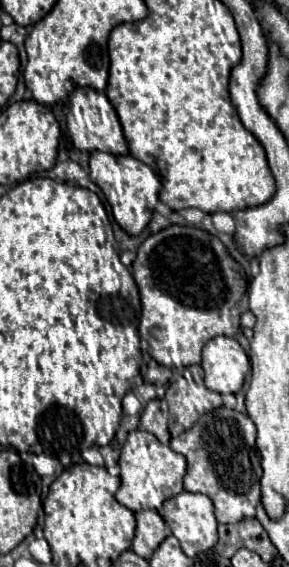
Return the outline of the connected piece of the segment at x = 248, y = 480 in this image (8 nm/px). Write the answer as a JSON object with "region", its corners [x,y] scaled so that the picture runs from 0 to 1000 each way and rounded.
{"region":[[[775,714],[706,728],[664,757],[588,774],[588,788],[651,813],[637,862],[720,873],[740,887],[754,922],[824,922],[844,912],[886,908],[886,891],[907,880],[893,859],[893,834],[907,841],[907,824],[879,774],[886,753],[872,739],[858,739],[851,728],[824,728]]]}

